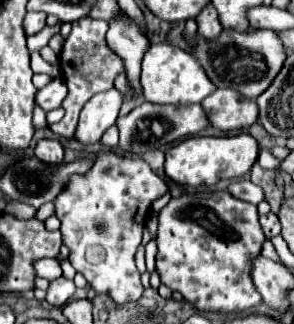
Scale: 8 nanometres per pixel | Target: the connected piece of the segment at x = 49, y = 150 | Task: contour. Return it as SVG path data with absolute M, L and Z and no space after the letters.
M41 138L35 146L35 156L47 164L61 164L63 144L57 138Z

